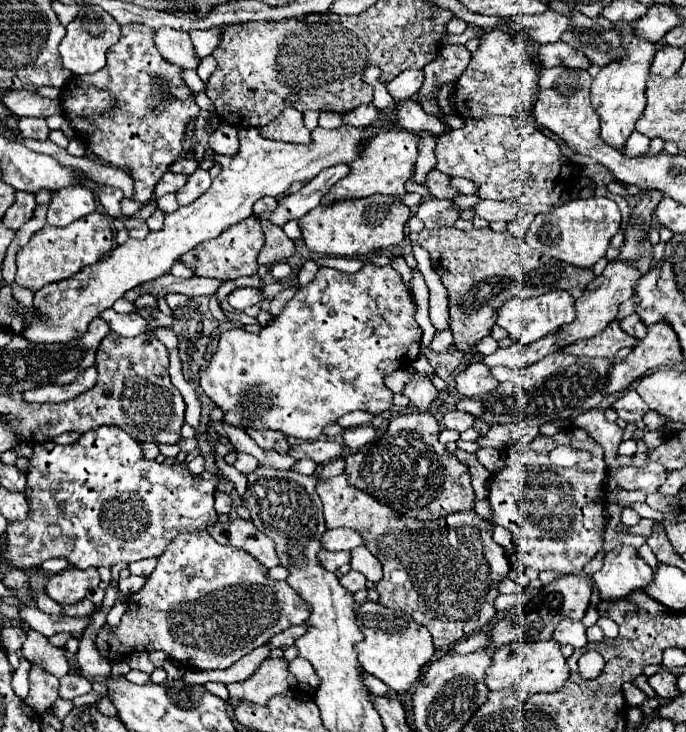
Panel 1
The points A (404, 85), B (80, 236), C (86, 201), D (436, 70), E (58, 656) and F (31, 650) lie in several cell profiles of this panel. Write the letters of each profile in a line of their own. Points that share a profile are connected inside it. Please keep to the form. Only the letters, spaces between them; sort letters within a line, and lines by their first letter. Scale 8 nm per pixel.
A
B
C
D
E F

